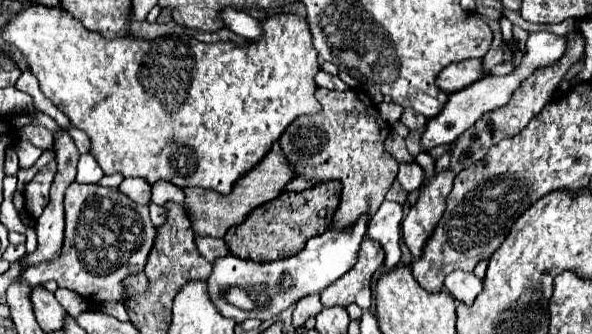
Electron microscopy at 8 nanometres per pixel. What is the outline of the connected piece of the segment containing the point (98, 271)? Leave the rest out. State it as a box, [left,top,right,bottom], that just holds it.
[20,182,156,304]

